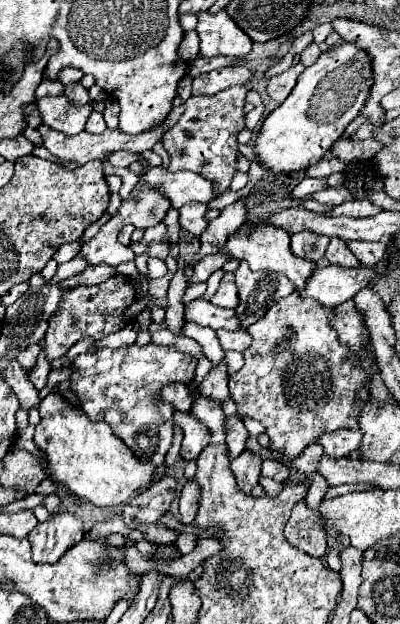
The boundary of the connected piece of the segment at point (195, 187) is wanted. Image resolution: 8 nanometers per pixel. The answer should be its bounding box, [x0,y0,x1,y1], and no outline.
[137,166,219,208]

